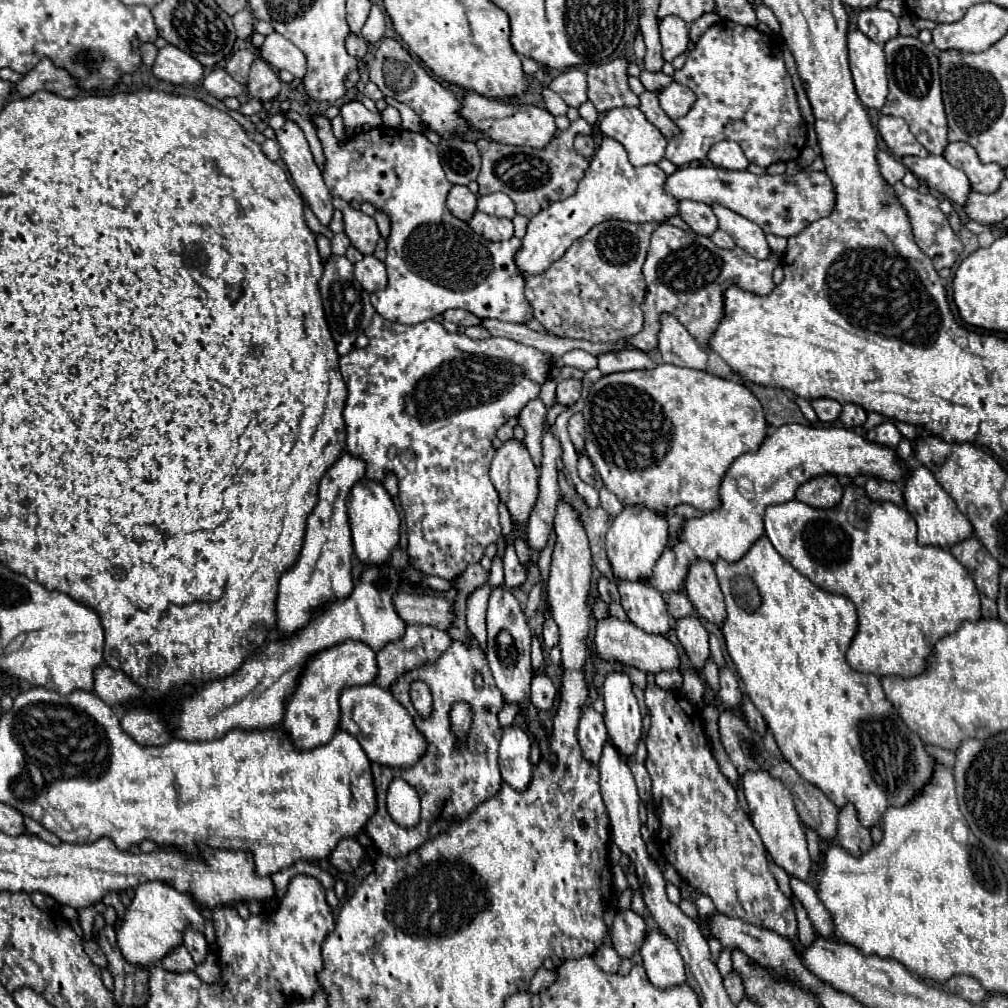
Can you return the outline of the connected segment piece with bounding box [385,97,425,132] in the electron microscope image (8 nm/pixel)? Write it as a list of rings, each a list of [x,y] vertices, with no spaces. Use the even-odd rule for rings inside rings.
[[[385,98],[385,101],[390,106],[395,106],[399,112],[401,112],[401,130],[413,130],[413,132],[425,132],[425,124],[421,122],[421,118],[409,108],[409,106],[405,106],[405,104],[399,104],[397,100],[393,100],[393,98]]]

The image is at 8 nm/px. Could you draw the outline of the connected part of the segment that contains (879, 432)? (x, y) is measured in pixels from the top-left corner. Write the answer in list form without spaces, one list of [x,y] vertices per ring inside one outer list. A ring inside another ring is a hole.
[[[883,422],[883,424],[879,424],[879,426],[875,426],[867,432],[867,440],[875,442],[875,444],[889,446],[889,448],[897,448],[897,444],[901,440],[901,434],[891,422]]]

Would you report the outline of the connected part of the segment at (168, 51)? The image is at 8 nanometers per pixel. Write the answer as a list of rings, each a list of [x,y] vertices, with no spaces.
[[[167,44],[157,54],[153,74],[169,84],[195,84],[203,76],[203,66],[193,56]]]

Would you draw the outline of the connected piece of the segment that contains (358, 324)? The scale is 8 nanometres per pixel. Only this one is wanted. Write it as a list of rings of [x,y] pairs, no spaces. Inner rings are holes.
[[[331,256],[325,264],[323,278],[319,280],[321,288],[321,298],[323,298],[323,308],[325,308],[325,318],[331,328],[331,334],[337,342],[337,352],[339,356],[349,354],[355,348],[355,340],[363,330],[369,326],[371,316],[375,314],[375,308],[369,302],[369,294],[353,280],[353,264],[335,264],[335,256]]]

